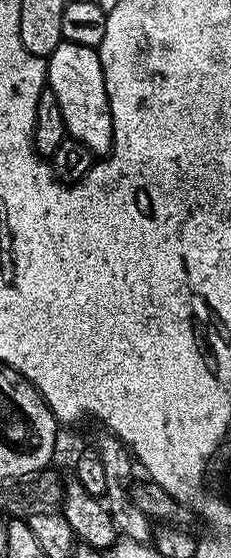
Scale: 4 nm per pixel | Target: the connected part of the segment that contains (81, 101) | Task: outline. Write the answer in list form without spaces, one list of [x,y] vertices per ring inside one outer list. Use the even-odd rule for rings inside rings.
[[[63,40],[46,58],[46,85],[54,91],[68,136],[86,143],[93,155],[112,152],[114,119],[106,95],[103,60],[93,46]]]

